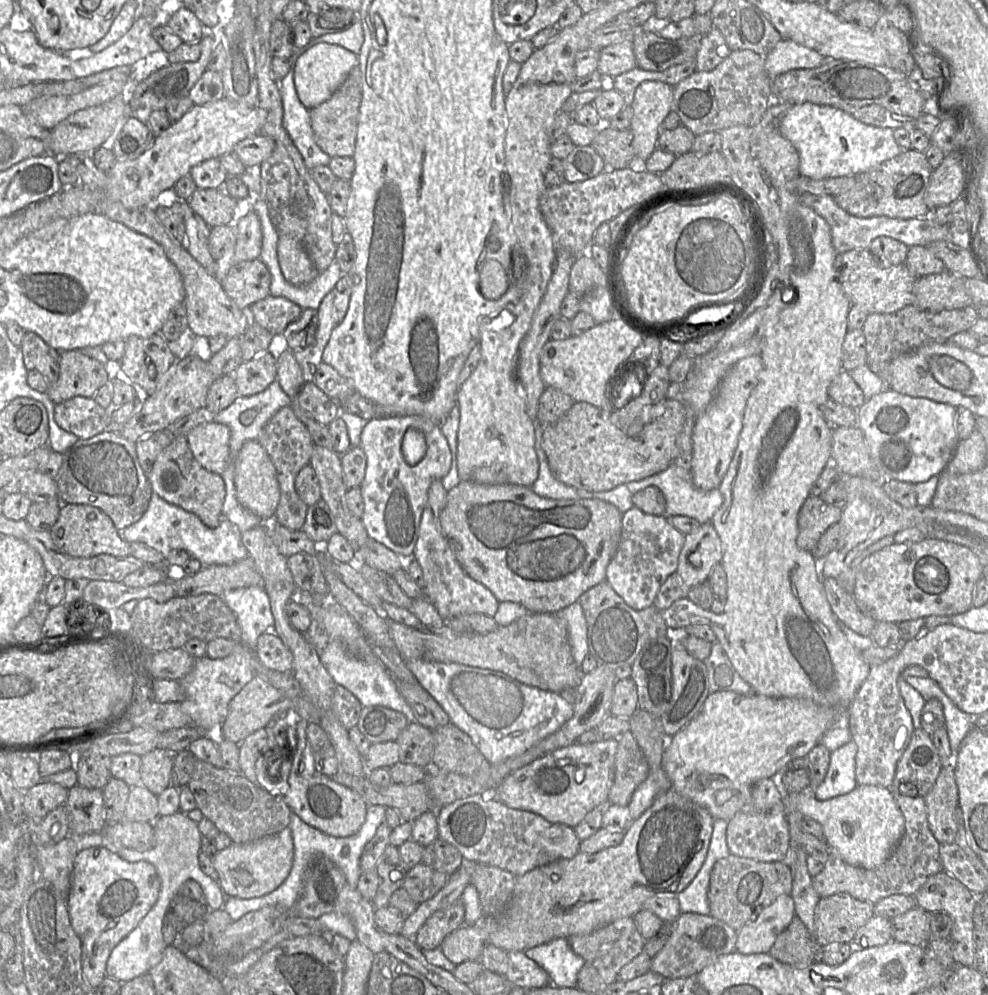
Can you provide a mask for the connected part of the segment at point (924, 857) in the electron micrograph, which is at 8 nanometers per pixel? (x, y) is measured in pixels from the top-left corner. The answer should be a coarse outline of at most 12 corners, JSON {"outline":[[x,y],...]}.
{"outline":[[892,795],[905,832],[868,870],[830,850],[812,877],[821,898],[875,904],[914,896],[943,871],[925,799]]}

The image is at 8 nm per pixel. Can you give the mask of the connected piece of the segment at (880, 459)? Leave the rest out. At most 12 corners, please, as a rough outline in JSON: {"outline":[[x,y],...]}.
{"outline":[[889,388],[858,408],[881,481],[944,471],[952,405]]}

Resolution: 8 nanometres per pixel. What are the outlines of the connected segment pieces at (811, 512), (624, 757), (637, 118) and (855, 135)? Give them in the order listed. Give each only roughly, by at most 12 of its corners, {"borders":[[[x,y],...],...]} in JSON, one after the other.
{"borders":[[[809,496],[798,514],[797,546],[811,552],[842,509]],[[630,730],[617,740],[608,802],[627,806],[649,765]],[[643,81],[625,97],[637,162],[657,148],[673,87]],[[793,105],[778,131],[799,174],[854,176],[904,151],[892,128]]]}

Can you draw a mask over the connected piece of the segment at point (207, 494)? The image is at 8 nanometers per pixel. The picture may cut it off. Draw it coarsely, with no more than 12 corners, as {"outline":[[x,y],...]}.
{"outline":[[172,437],[147,476],[153,492],[209,528],[223,518],[225,483]]}

